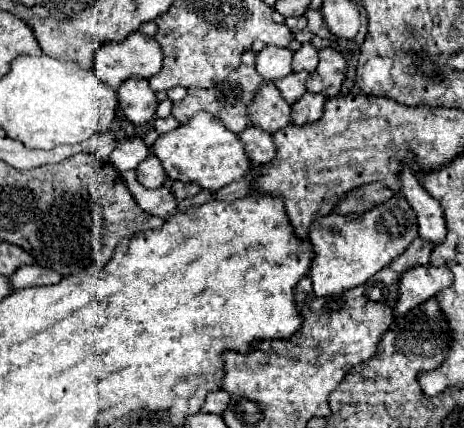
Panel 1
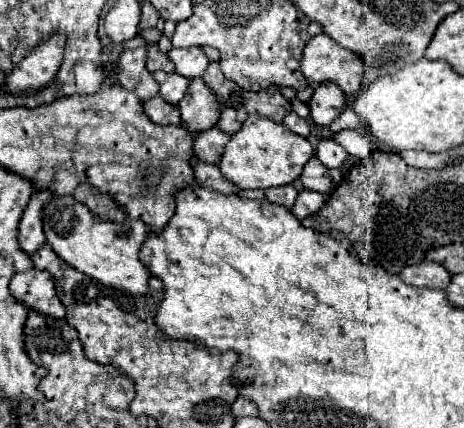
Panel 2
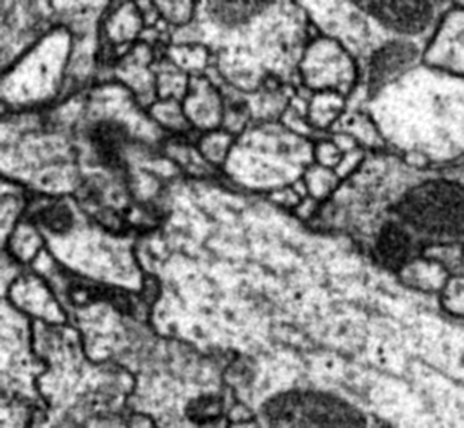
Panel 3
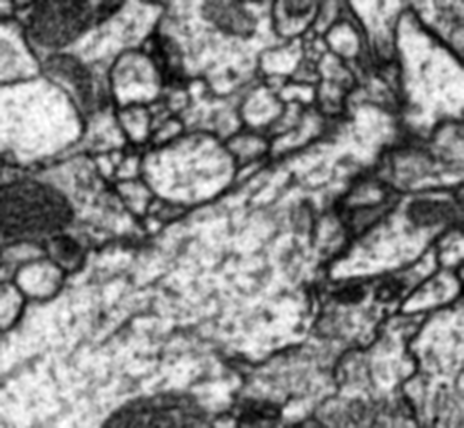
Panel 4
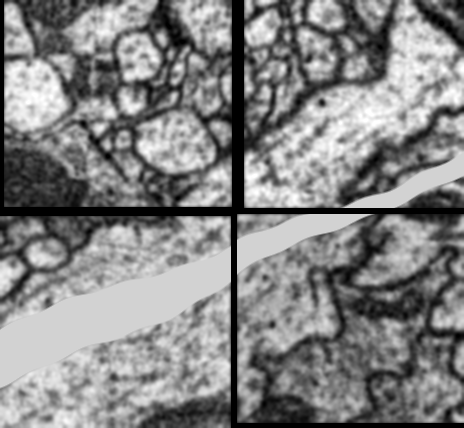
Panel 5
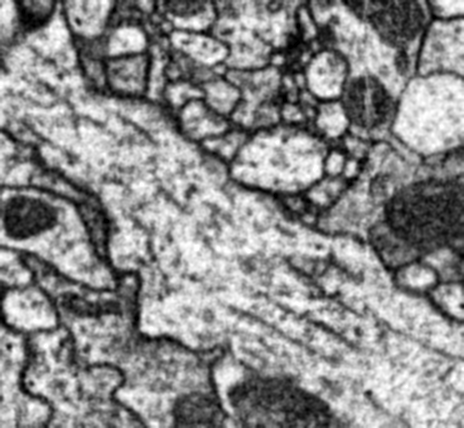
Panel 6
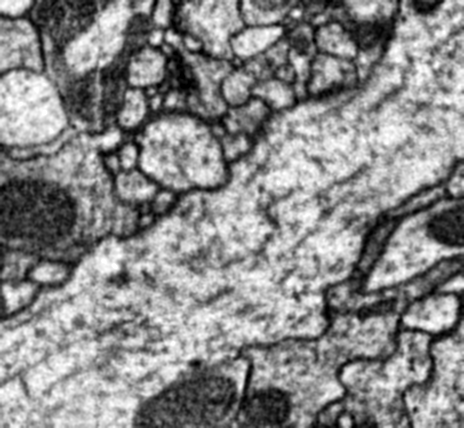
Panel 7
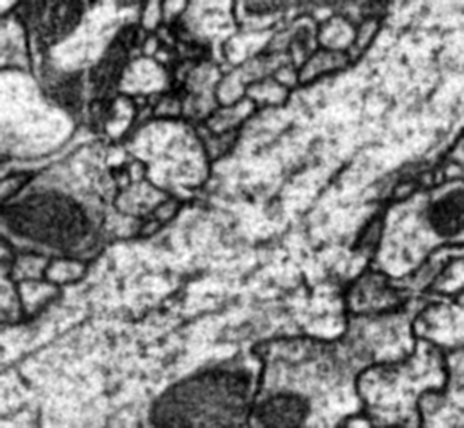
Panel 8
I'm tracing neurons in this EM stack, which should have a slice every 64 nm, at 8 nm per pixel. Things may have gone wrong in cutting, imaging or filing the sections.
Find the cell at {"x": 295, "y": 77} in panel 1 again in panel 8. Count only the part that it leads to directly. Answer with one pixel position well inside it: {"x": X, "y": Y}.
{"x": 268, "y": 92}

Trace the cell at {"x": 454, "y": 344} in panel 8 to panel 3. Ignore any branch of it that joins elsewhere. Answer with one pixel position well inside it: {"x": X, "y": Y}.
{"x": 27, "y": 294}

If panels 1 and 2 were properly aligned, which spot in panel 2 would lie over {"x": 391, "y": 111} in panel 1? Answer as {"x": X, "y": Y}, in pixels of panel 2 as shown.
{"x": 72, "y": 111}

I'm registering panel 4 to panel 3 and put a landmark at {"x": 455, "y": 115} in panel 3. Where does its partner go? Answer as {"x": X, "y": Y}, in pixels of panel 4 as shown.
{"x": 6, "y": 120}

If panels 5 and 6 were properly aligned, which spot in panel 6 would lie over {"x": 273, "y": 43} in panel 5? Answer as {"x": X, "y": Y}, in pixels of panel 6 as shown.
{"x": 177, "y": 64}

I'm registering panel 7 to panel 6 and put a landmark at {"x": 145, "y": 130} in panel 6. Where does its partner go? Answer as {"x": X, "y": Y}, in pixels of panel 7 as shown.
{"x": 317, "y": 140}

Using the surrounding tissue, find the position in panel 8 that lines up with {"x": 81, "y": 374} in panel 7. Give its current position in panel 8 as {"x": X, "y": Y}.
{"x": 92, "y": 378}

